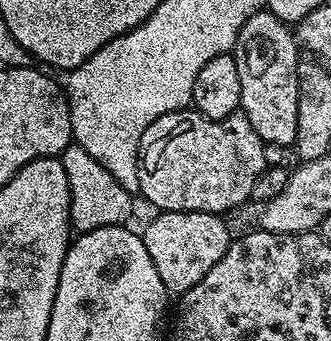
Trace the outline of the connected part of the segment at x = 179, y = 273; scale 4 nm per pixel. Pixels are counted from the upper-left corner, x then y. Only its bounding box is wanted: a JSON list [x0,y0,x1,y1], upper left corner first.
[141,211,232,294]

